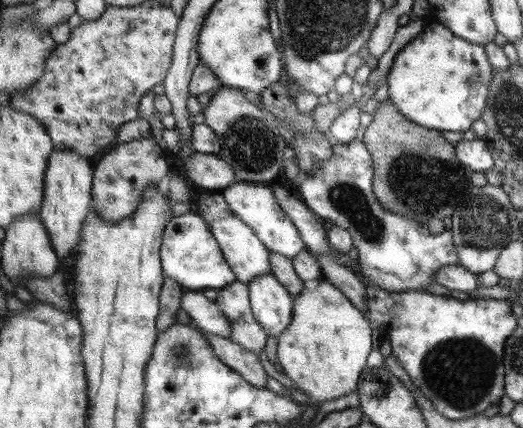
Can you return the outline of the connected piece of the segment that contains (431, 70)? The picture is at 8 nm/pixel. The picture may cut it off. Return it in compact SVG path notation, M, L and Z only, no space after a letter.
M429 21L425 23L423 30L413 36L394 56L386 75L387 94L407 120L426 129L463 134L469 130L474 120L481 118L493 76L494 69L487 60L483 45L471 44L462 37L456 37L447 27Z

